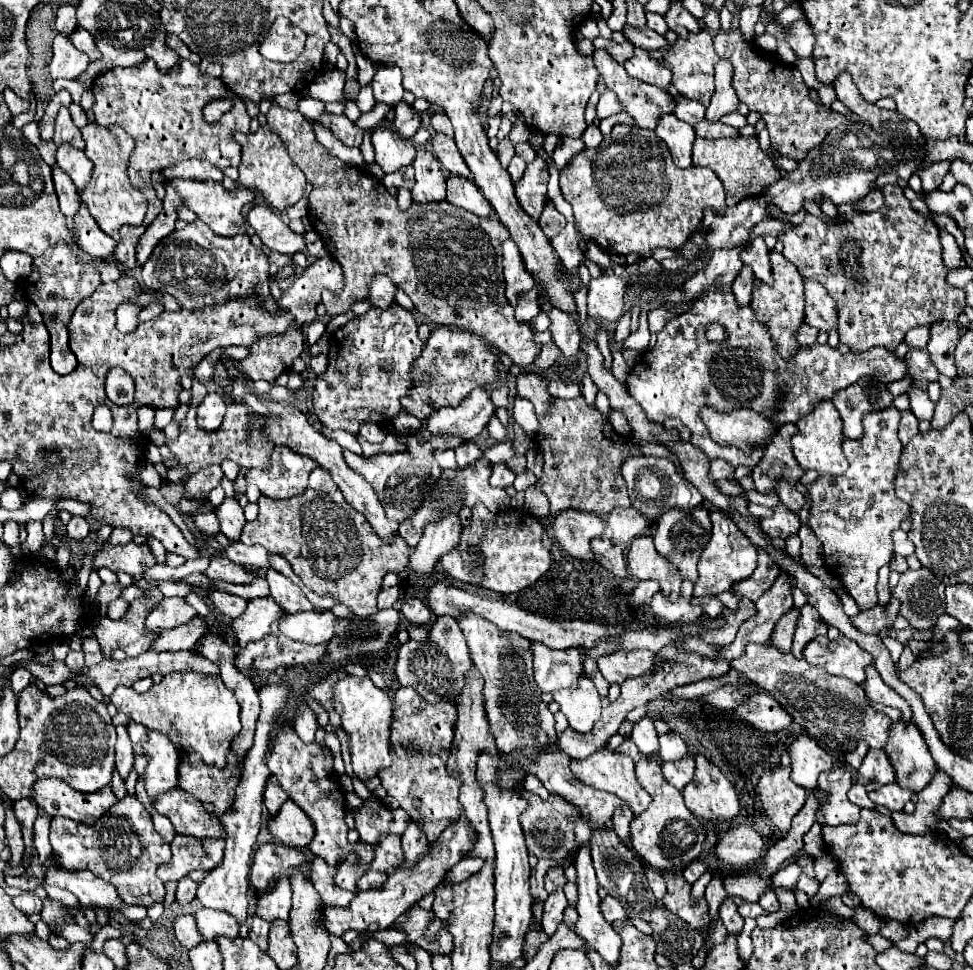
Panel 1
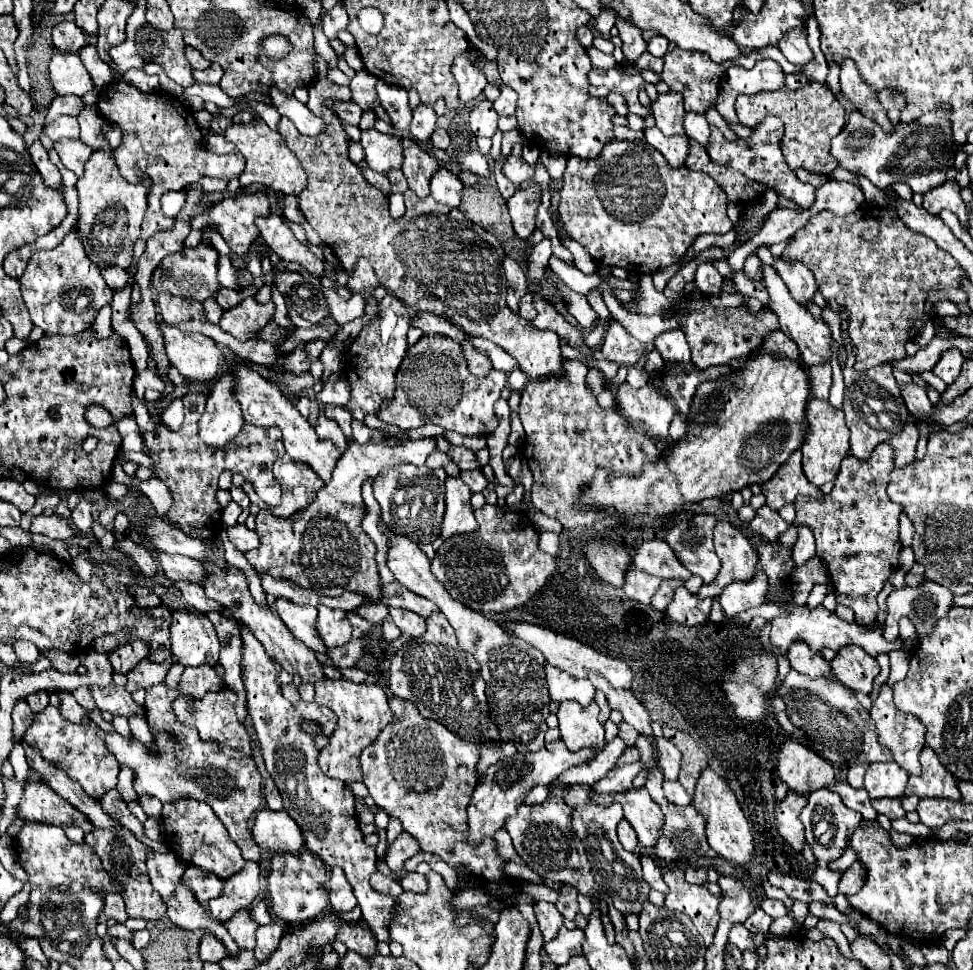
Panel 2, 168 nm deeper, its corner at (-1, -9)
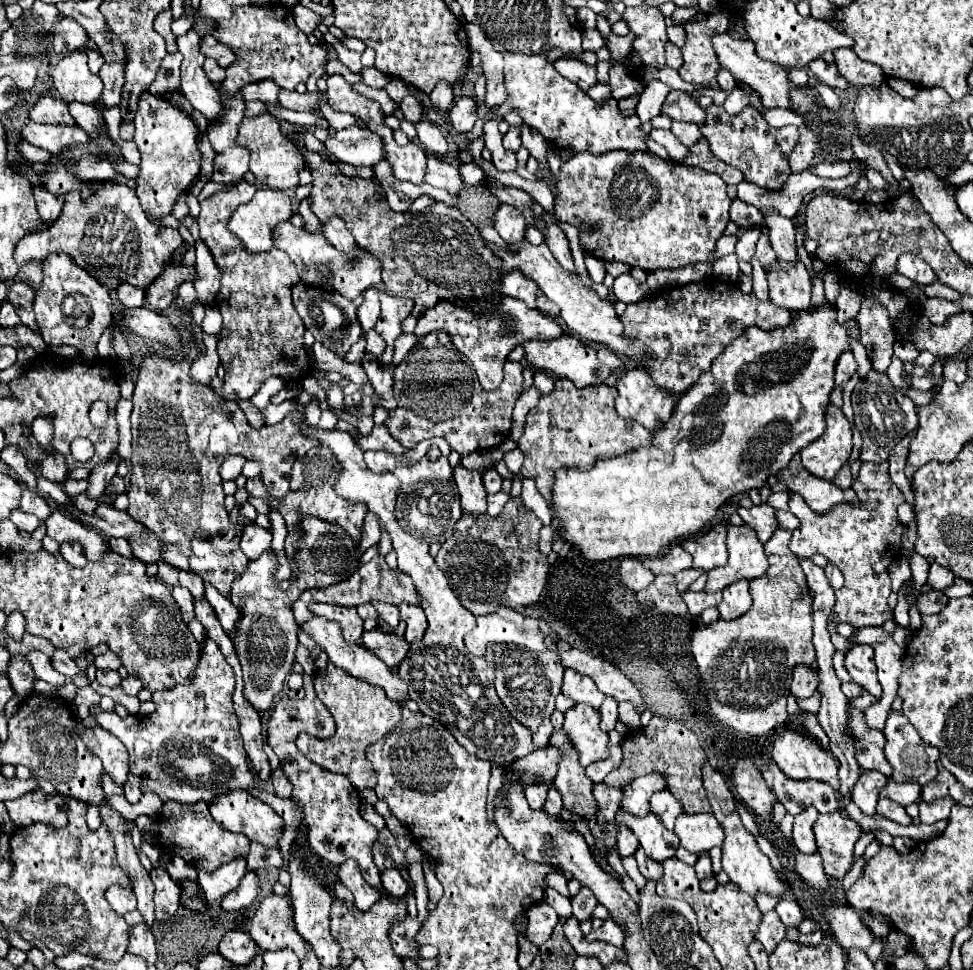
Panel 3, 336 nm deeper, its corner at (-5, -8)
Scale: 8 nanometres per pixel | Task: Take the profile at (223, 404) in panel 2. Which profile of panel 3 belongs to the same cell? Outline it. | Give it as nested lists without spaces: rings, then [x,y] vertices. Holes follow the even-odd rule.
[[[238,183],[232,191],[220,191],[204,199],[202,211],[198,215],[200,237],[212,251],[218,267],[222,269],[222,287],[216,295],[220,305],[224,325],[218,341],[218,355],[226,367],[224,385],[220,395],[228,401],[250,399],[262,385],[264,379],[280,375],[286,379],[300,379],[312,369],[308,349],[304,345],[302,333],[304,323],[292,305],[292,287],[300,281],[296,267],[280,249],[268,249],[262,253],[248,253],[242,249],[240,241],[228,233],[228,217],[234,207],[248,203],[256,193],[256,185]]]

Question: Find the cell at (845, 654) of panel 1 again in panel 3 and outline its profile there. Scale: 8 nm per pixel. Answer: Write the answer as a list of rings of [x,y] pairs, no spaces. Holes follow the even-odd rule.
[[[852,645],[846,653],[844,667],[848,669],[852,681],[862,685],[868,693],[874,697],[880,697],[882,689],[876,679],[876,665],[874,665],[874,653],[870,645]]]

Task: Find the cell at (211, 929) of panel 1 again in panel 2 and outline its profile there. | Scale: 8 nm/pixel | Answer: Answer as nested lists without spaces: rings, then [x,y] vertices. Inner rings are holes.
[[[240,910],[236,912],[236,916],[228,922],[224,922],[226,930],[230,932],[232,940],[240,946],[240,948],[256,948],[256,930],[258,930],[258,922],[252,918],[250,910]]]

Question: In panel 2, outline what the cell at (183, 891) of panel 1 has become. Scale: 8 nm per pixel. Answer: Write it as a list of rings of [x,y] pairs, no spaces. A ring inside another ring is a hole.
[[[188,866],[182,878],[182,884],[194,890],[200,904],[208,904],[212,898],[218,898],[224,890],[224,880],[212,872],[200,870],[196,866]]]

